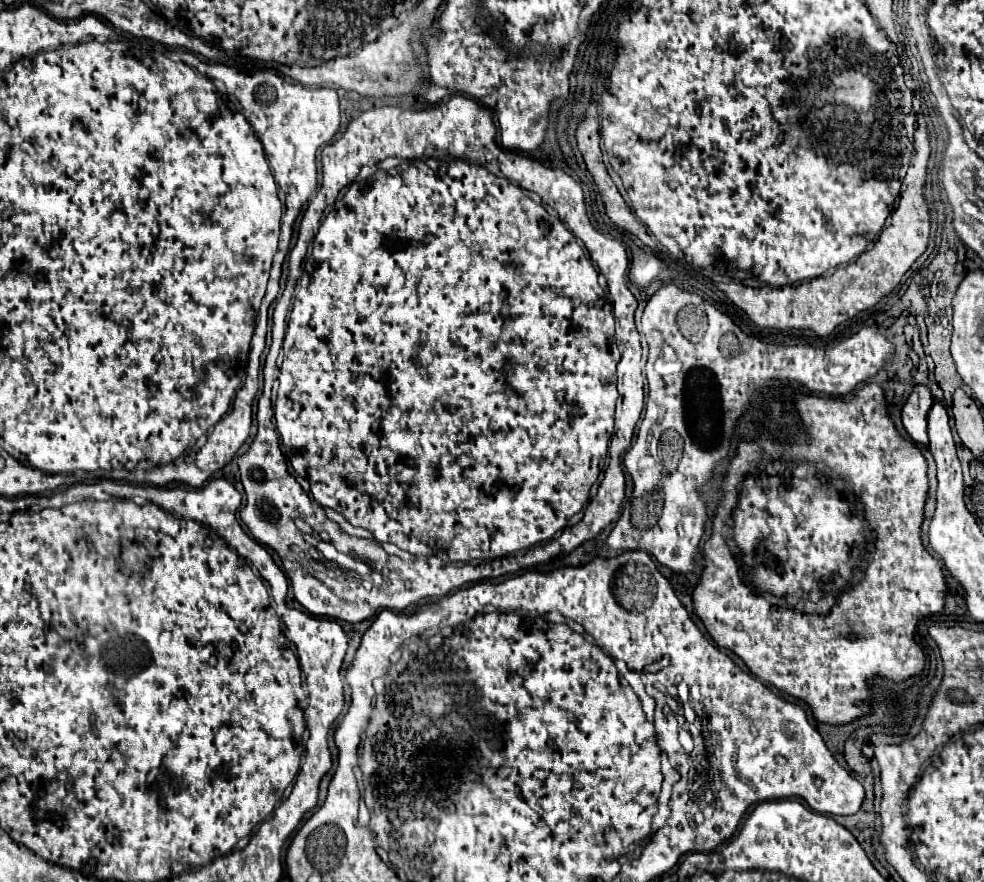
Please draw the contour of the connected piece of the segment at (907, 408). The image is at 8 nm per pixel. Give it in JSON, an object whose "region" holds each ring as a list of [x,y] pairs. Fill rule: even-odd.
{"region":[[[917,384],[913,386],[901,410],[901,420],[907,434],[919,444],[927,444],[927,408],[931,408],[931,400],[933,394],[929,386]]]}

